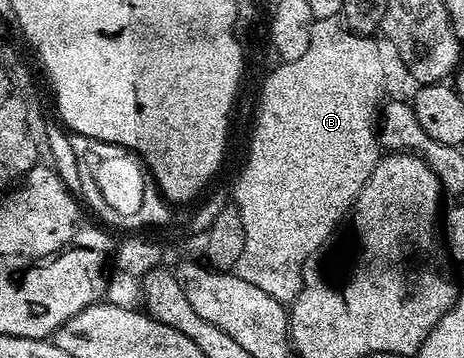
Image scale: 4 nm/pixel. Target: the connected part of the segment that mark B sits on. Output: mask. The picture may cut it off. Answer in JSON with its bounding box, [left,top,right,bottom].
[233,19,386,302]

